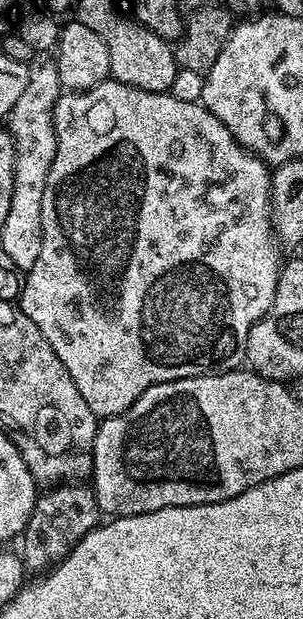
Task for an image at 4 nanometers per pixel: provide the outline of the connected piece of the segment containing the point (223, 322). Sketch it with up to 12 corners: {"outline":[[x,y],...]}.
{"outline":[[64,92],[17,304],[96,418],[227,373],[272,170],[202,103]]}

